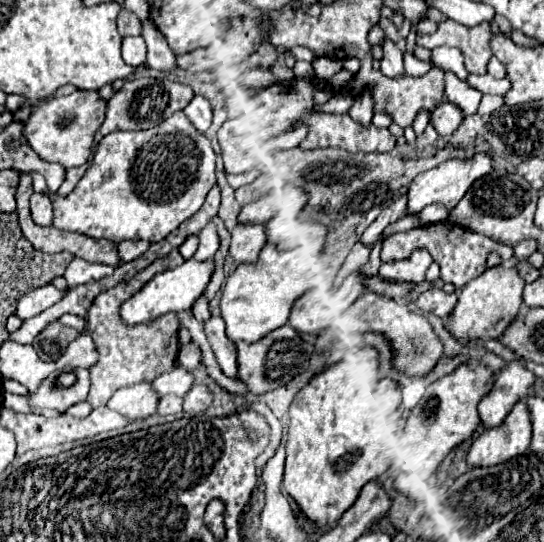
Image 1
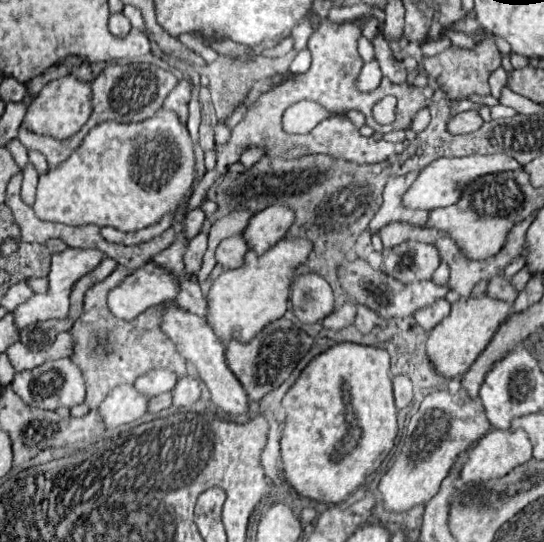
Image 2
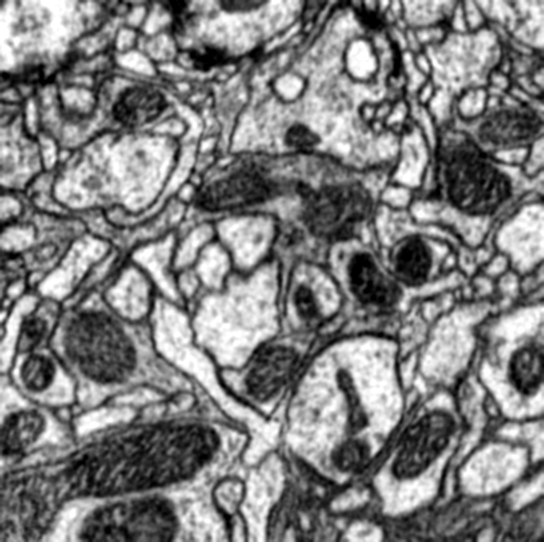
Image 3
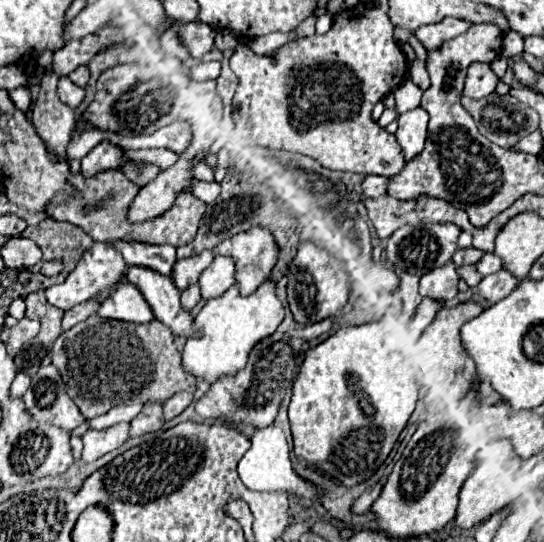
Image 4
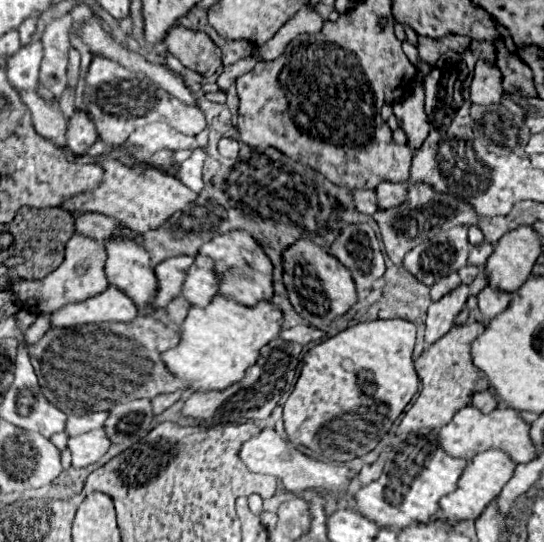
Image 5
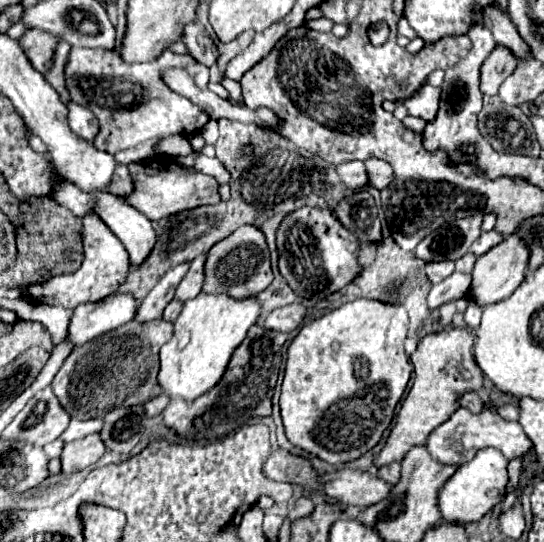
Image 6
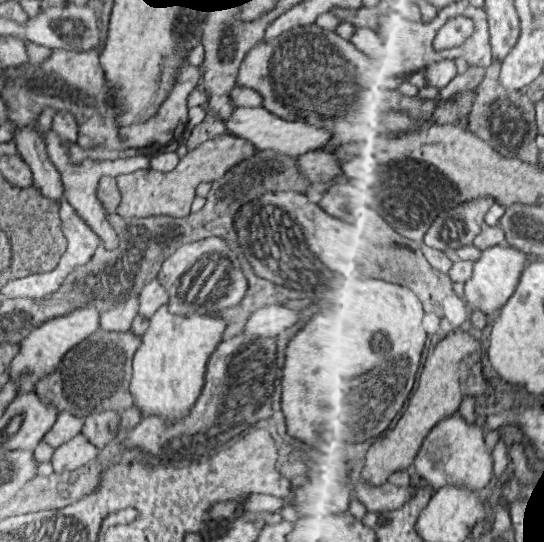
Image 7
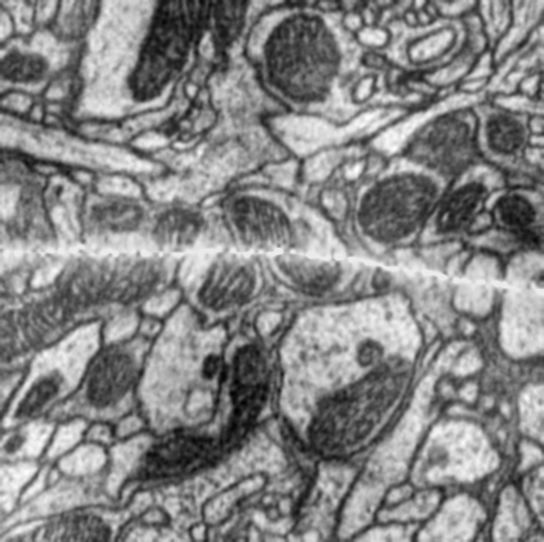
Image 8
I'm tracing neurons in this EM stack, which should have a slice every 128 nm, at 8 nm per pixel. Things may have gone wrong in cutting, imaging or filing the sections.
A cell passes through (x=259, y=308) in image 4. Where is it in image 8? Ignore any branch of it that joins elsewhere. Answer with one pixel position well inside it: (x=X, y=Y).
(x=180, y=375)

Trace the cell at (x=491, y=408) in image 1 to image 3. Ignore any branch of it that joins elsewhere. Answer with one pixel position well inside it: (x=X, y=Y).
(x=518, y=370)

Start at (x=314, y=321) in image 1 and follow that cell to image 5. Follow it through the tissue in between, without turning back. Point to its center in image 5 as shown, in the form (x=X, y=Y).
(x=320, y=288)

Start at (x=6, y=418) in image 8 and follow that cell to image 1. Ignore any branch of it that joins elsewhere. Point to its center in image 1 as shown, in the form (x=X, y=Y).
(x=176, y=290)

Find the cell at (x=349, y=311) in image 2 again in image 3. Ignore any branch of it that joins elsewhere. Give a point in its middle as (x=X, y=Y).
(x=331, y=327)

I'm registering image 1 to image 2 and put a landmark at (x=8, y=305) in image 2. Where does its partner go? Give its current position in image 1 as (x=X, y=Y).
(x=17, y=312)

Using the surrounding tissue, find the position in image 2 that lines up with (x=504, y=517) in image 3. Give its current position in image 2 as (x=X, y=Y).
(x=507, y=517)

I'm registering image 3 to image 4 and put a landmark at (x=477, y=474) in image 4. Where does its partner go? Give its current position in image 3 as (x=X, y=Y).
(x=465, y=465)

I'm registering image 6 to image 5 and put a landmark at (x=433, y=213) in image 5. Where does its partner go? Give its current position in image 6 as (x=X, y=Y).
(x=438, y=204)

